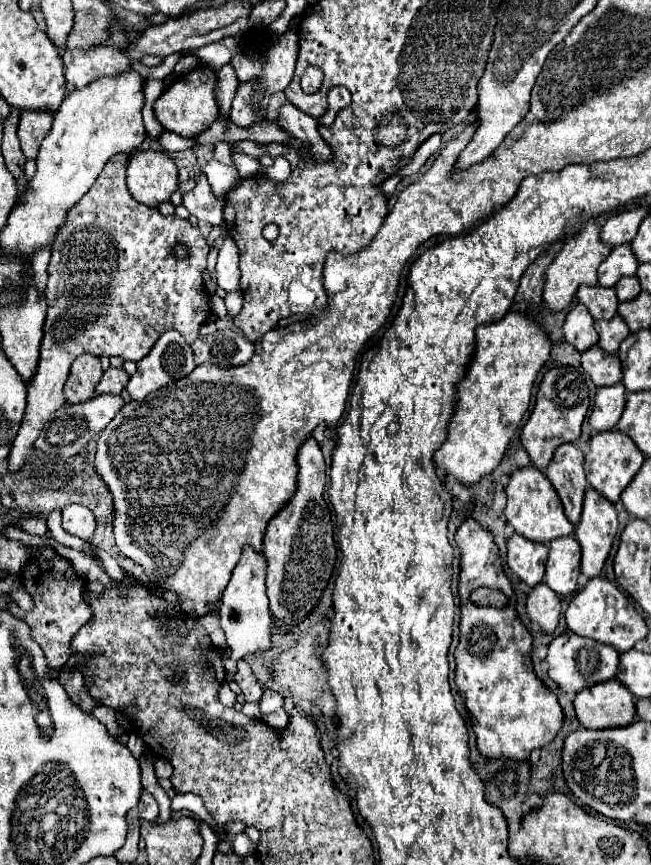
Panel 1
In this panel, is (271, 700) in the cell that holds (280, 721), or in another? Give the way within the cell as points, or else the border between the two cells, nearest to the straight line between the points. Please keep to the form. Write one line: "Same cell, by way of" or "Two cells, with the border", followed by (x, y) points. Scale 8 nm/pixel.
Two cells, with the border (263, 716), (270, 715), (270, 713), (273, 713), (274, 711), (283, 708)

